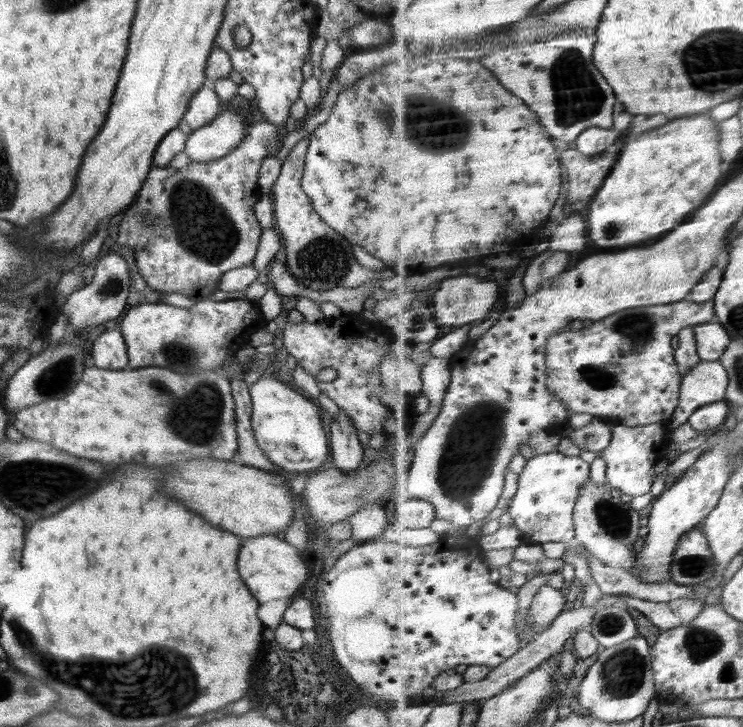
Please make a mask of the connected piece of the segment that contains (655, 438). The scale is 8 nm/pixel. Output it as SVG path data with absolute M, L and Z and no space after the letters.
M665 421L636 427L615 425L612 444L601 453L607 462L607 481L610 487L633 498L652 492L656 480L653 468L661 459L656 450L658 444L665 441L667 434L669 432Z

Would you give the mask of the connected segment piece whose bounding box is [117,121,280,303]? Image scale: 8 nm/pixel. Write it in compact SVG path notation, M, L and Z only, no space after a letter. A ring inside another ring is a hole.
M268 123L251 124L235 149L222 158L210 162L192 160L184 168L154 165L150 169L136 202L123 215L117 242L132 250L138 272L152 290L178 292L196 303L218 289L220 277L225 272L250 266L254 261L262 231L255 215L255 206L261 197L264 160L272 152L268 144L280 136L278 129ZM145 214L155 218L151 227L143 223Z

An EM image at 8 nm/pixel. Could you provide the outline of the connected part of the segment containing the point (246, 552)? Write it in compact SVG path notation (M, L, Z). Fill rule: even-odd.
M272 534L241 540L237 568L248 590L256 596L259 604L272 600L283 600L289 604L292 596L308 580L308 567L302 559L302 553L285 540L279 540Z

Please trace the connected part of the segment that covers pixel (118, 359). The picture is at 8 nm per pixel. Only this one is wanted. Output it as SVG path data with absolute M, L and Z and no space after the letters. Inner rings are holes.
M118 330L102 332L93 342L88 361L98 368L120 370L128 364L127 346Z

